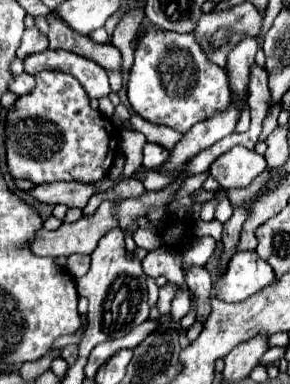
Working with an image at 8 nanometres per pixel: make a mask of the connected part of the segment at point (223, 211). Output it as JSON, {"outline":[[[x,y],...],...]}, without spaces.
{"outline":[[[221,191],[221,193],[217,193],[213,199],[217,201],[215,219],[217,219],[219,223],[225,223],[225,221],[229,219],[229,215],[233,215],[233,209],[231,209],[231,205],[229,205],[229,201],[227,201],[227,193]]]}

